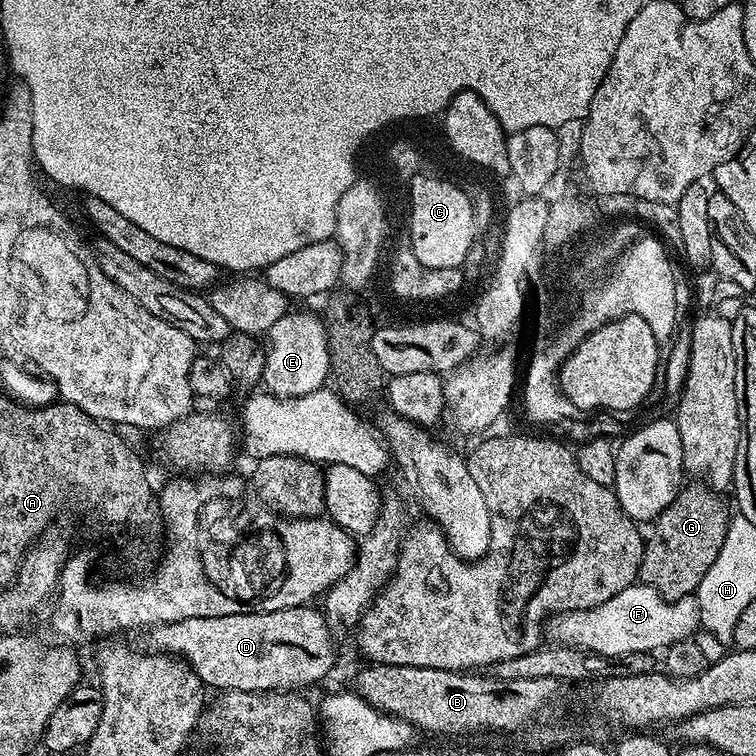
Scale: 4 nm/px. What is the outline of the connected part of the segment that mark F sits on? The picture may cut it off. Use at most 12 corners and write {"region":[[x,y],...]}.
{"region":[[637,582],[549,621],[557,641],[615,658],[688,640],[695,593]]}

